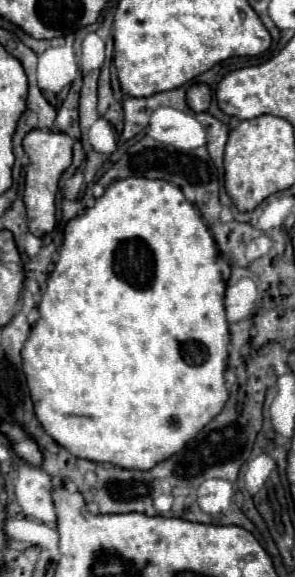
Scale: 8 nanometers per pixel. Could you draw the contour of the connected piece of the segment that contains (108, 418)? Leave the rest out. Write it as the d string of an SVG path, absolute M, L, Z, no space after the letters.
M144 176L115 180L93 208L89 208L83 216L75 216L73 220L69 220L59 256L61 258L49 276L47 290L37 306L39 320L31 328L31 336L21 350L23 372L27 378L31 400L35 404L35 416L41 422L43 430L77 458L85 458L91 462L109 462L121 468L151 470L155 464L167 460L169 456L179 452L189 440L193 440L223 410L229 398L223 378L229 346L223 294L229 280L229 264L221 258L209 228L195 212L195 206L187 202L181 188L173 186L167 180L149 180Z

